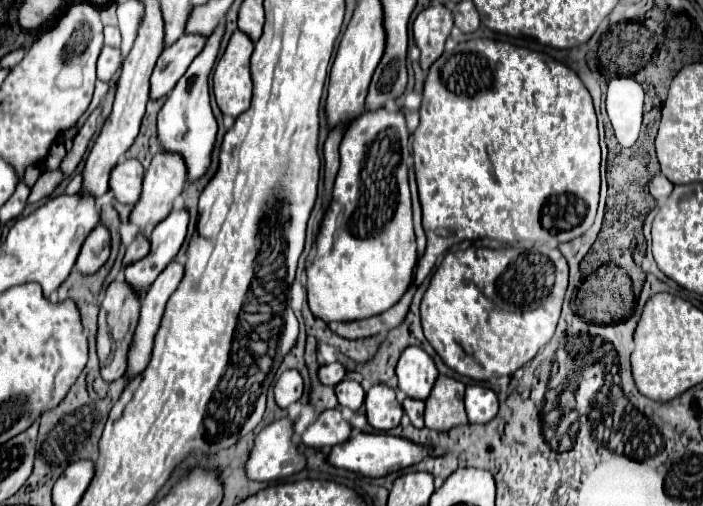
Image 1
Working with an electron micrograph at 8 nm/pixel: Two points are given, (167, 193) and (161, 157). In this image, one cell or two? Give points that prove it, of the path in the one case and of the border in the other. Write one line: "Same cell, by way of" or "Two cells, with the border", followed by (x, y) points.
Same cell, by way of (162, 186)

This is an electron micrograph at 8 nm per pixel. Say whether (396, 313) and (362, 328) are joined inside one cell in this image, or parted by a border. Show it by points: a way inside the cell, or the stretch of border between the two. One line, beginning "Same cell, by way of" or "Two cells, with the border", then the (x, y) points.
Same cell, by way of (381, 327)

